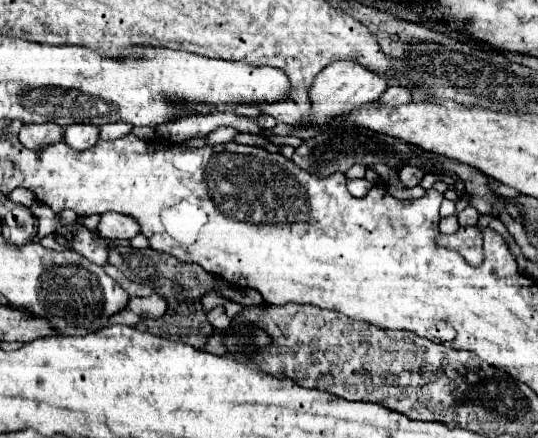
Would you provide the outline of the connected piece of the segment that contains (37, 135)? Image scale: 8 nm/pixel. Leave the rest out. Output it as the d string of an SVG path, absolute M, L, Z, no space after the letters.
M55 123L23 125L18 138L22 145L29 149L39 149L41 145L49 145L53 141L61 141L65 135L65 129Z

